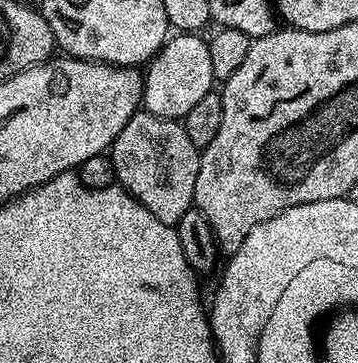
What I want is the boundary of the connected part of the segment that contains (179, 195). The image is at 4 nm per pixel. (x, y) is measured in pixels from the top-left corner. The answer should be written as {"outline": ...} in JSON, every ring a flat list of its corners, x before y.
{"outline":[[140,109,139,113,134,114,129,120,129,124,121,128,117,140,111,145,109,157,115,169,116,183,130,192,136,202,149,208,149,212,153,212,157,220,175,226,181,220,181,216,185,216,185,212,192,209,195,201,200,153,200,147,195,146,193,140,189,140,182,121,153,116,148,110]]}

